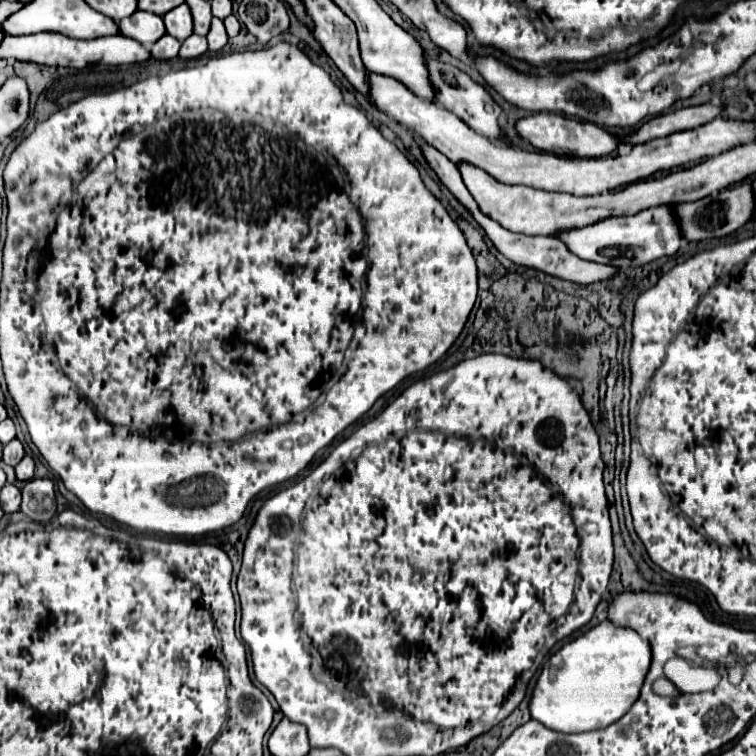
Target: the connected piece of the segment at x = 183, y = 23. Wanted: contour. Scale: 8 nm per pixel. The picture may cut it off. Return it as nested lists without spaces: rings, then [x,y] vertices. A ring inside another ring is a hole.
[[[186,3],[178,5],[176,9],[168,11],[164,15],[164,25],[166,25],[166,33],[176,37],[178,41],[184,41],[192,35],[192,15]]]

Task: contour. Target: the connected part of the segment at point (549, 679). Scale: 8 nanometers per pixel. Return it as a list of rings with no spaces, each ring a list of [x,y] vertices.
[[[602,621],[548,659],[532,693],[532,719],[560,733],[604,729],[622,719],[638,699],[650,661],[652,651],[644,637],[630,627]]]

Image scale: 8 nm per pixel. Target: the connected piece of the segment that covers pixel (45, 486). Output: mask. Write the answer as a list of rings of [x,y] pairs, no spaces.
[[[30,479],[22,489],[22,513],[32,521],[46,523],[56,513],[54,483],[50,479]]]

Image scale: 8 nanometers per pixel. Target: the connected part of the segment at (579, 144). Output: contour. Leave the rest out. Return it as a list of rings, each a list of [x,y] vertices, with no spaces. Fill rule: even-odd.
[[[534,113],[530,117],[522,117],[516,121],[516,131],[532,147],[562,157],[604,157],[614,153],[620,145],[620,141],[614,135],[610,135],[606,129],[594,123],[580,123],[576,119],[556,113]]]

